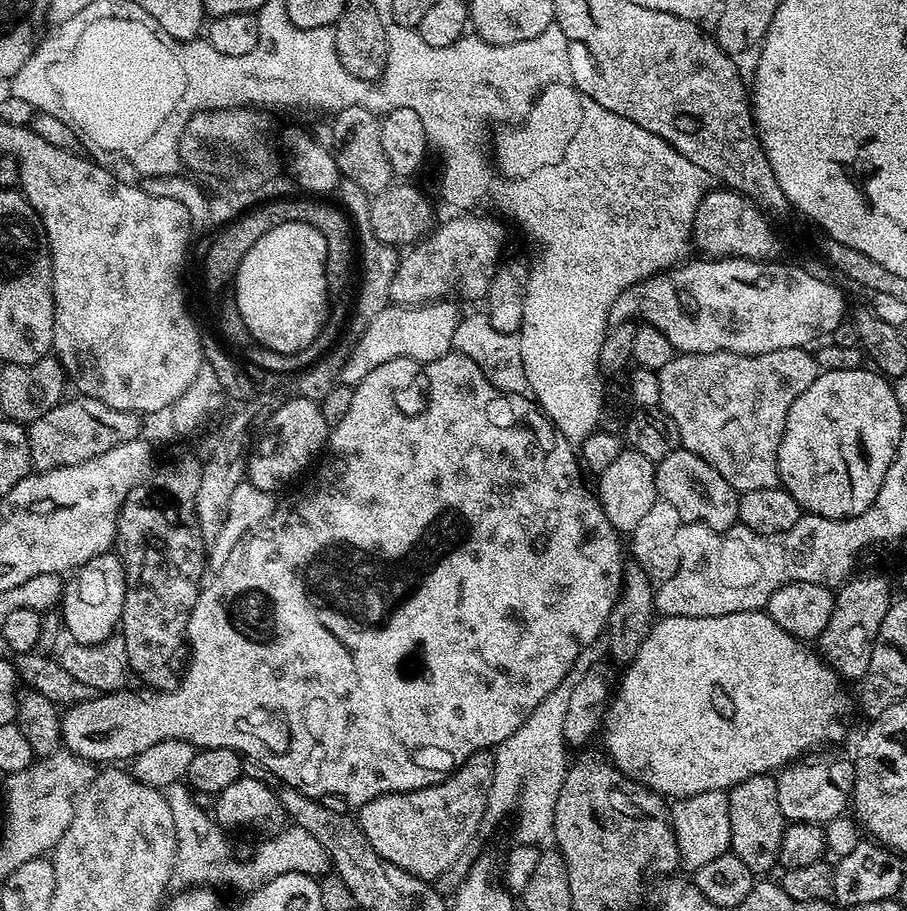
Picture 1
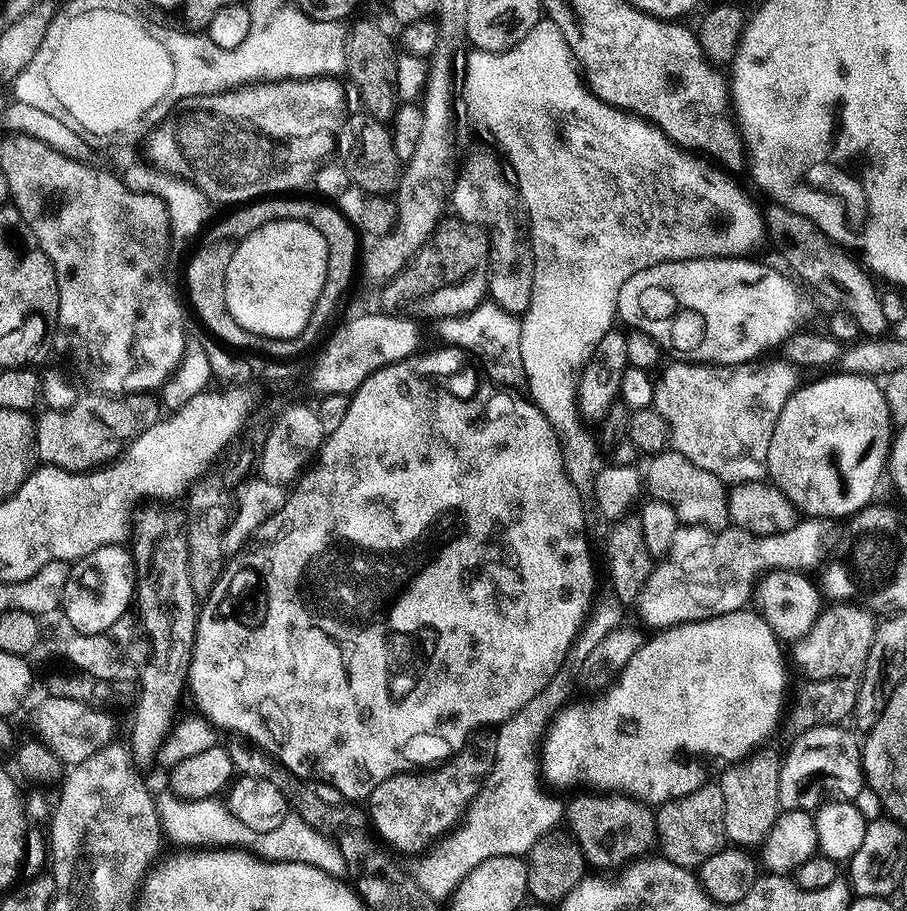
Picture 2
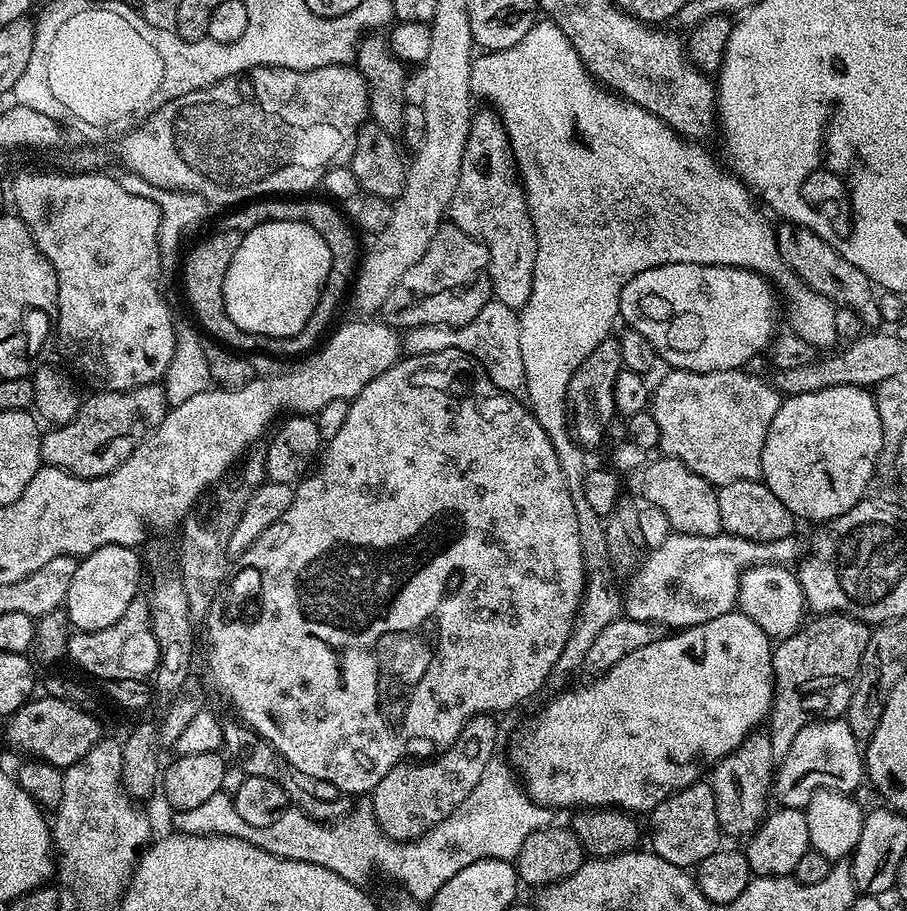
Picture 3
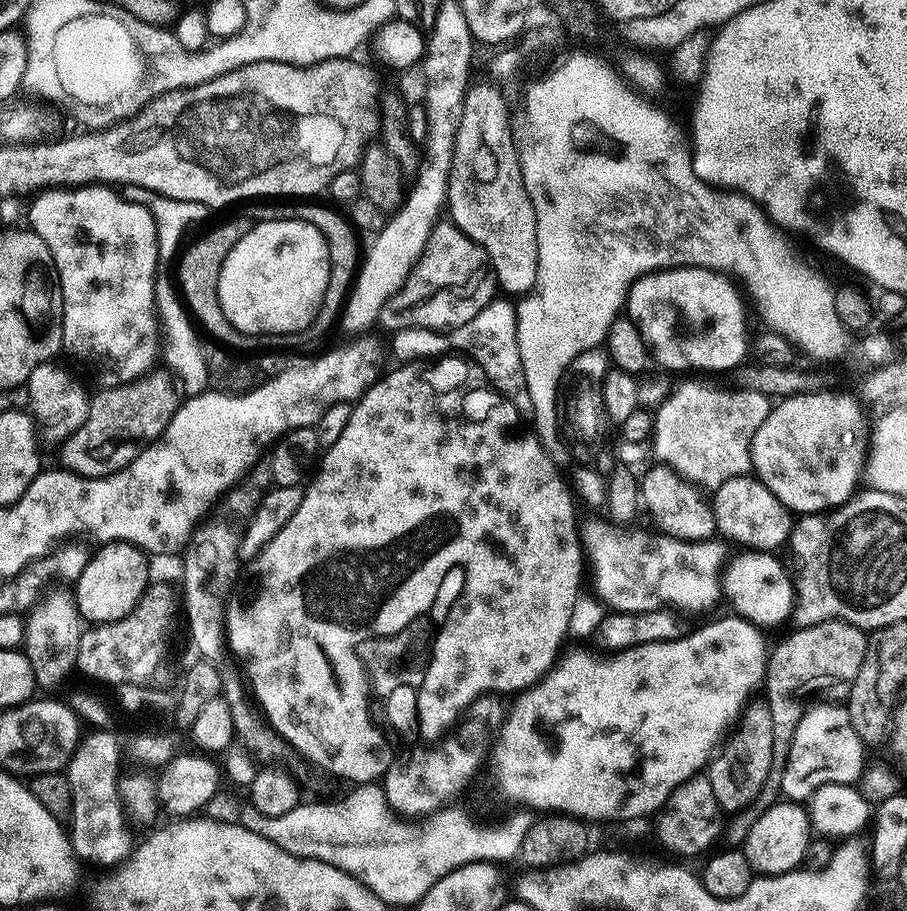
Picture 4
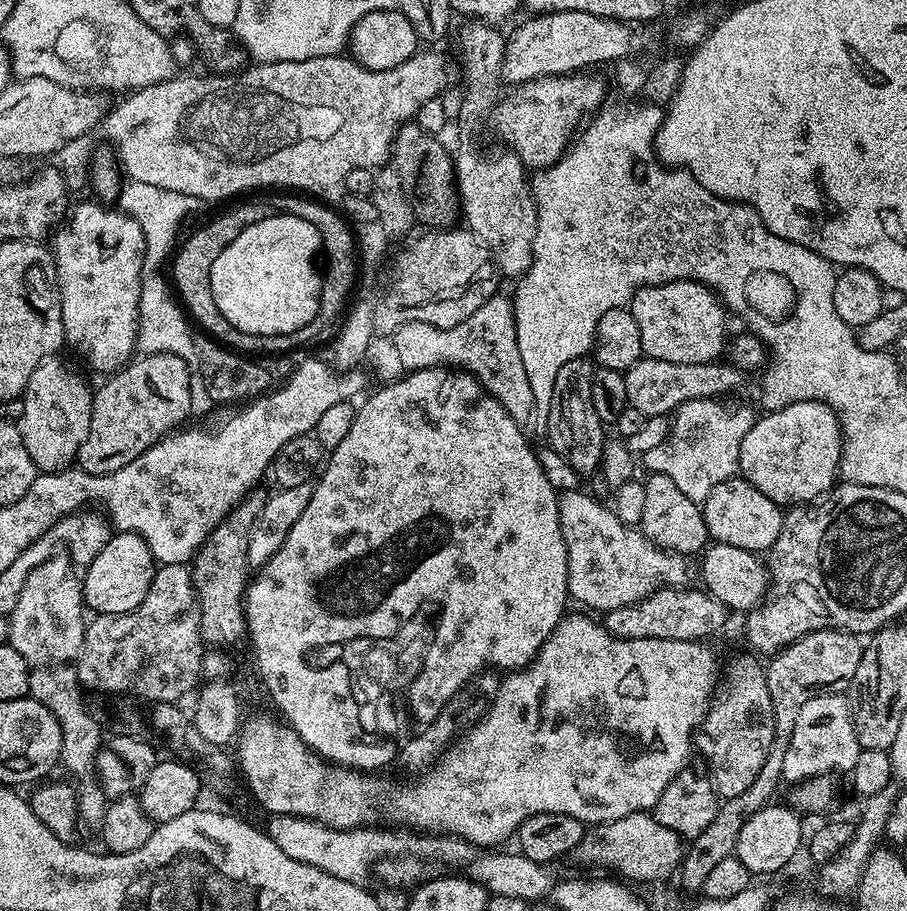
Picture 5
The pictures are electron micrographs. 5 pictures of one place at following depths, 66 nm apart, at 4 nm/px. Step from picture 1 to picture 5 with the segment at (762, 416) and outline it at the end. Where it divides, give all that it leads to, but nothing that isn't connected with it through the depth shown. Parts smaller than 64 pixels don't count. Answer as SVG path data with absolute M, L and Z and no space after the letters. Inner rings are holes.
M720 398L691 400L676 409L670 420L668 437L658 446L642 453L642 460L651 474L666 474L690 502L703 505L705 498L722 482L733 479L740 471L742 438L758 418L746 405L727 408Z

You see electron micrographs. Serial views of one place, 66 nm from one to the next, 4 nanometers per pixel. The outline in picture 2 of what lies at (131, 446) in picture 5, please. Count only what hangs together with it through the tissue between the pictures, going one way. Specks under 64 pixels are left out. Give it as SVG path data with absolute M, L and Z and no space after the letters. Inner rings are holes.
M84 394L75 402L59 410L45 410L35 421L34 452L39 463L53 468L64 468L68 472L87 472L116 459L129 443L151 428L158 419L156 404L149 395L133 394L130 396L106 396L103 394Z

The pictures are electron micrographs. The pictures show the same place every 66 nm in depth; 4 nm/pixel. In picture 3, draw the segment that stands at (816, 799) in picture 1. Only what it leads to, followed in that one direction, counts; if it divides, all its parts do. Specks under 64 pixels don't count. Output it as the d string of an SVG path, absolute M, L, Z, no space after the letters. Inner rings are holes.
M847 719L809 721L798 732L785 760L777 767L774 794L785 808L807 807L812 795L818 790L835 789L847 794L854 791L866 776L866 765L859 737L849 726Z

